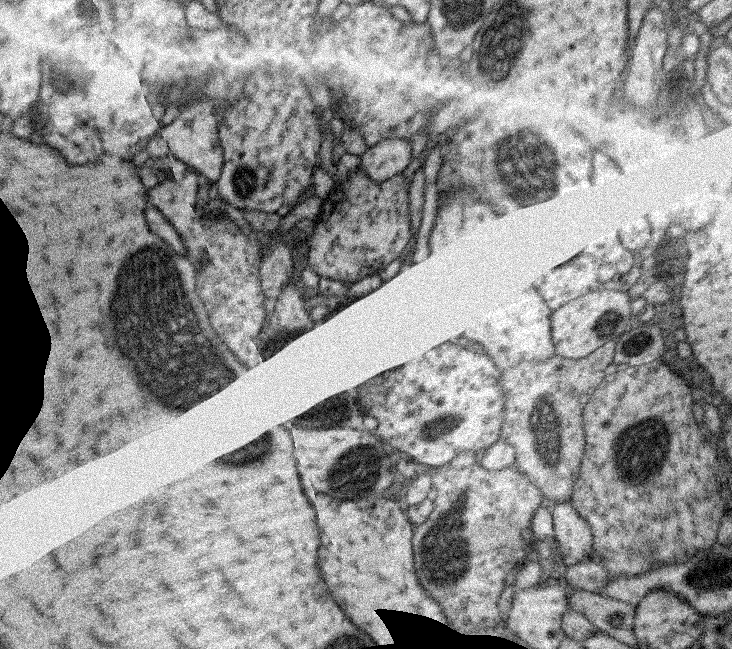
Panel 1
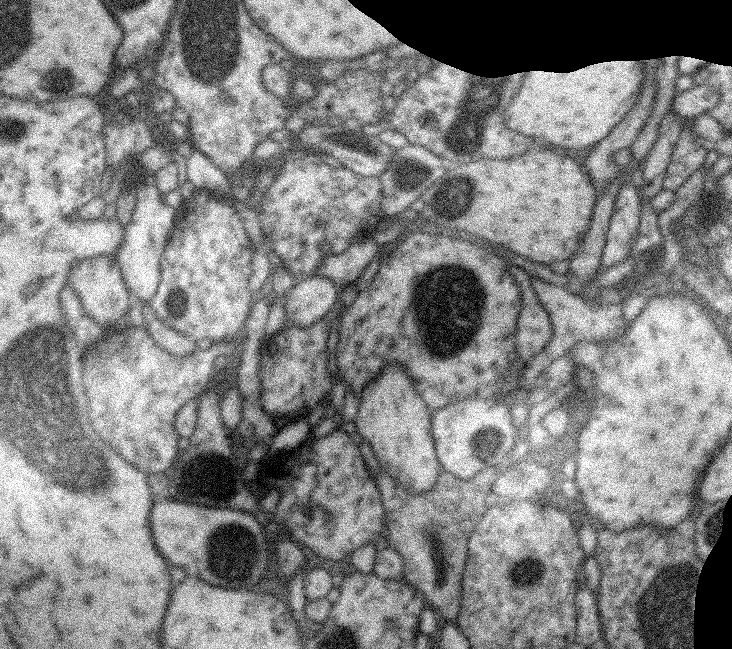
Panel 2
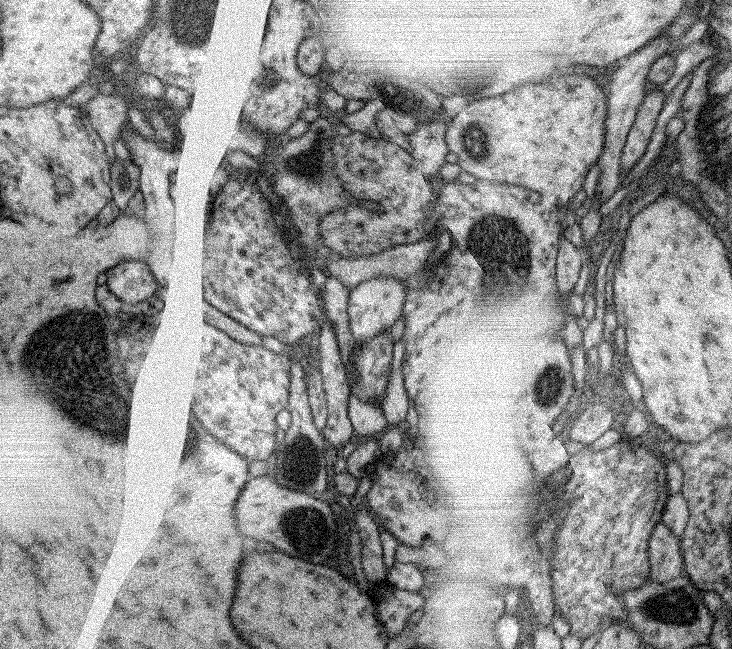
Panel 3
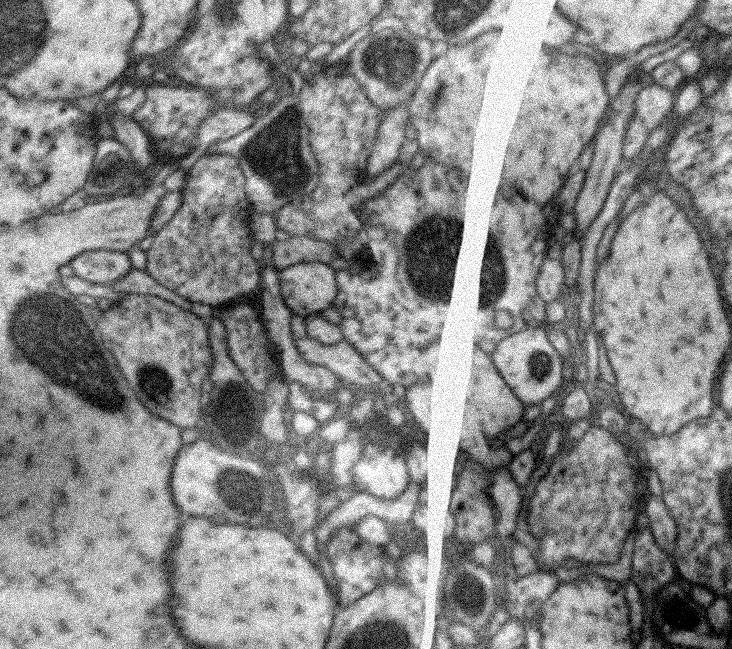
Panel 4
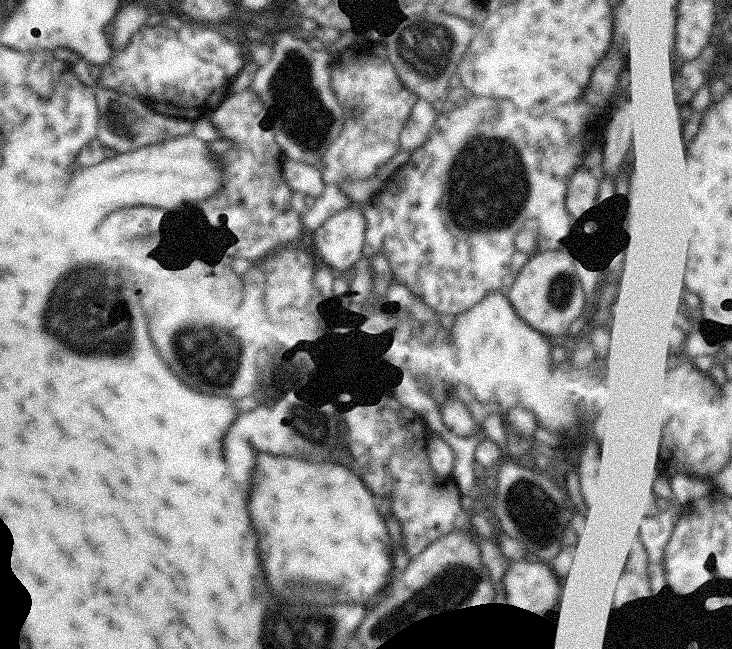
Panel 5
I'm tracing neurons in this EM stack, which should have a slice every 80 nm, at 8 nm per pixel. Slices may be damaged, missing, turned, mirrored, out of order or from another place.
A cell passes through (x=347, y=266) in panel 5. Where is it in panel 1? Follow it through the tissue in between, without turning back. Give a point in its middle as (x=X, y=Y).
(x=386, y=161)

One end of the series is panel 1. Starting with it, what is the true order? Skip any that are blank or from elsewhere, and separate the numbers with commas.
1, 2, 3, 4, 5

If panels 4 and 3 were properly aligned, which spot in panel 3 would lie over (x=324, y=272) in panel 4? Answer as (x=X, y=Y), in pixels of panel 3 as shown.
(x=386, y=294)

